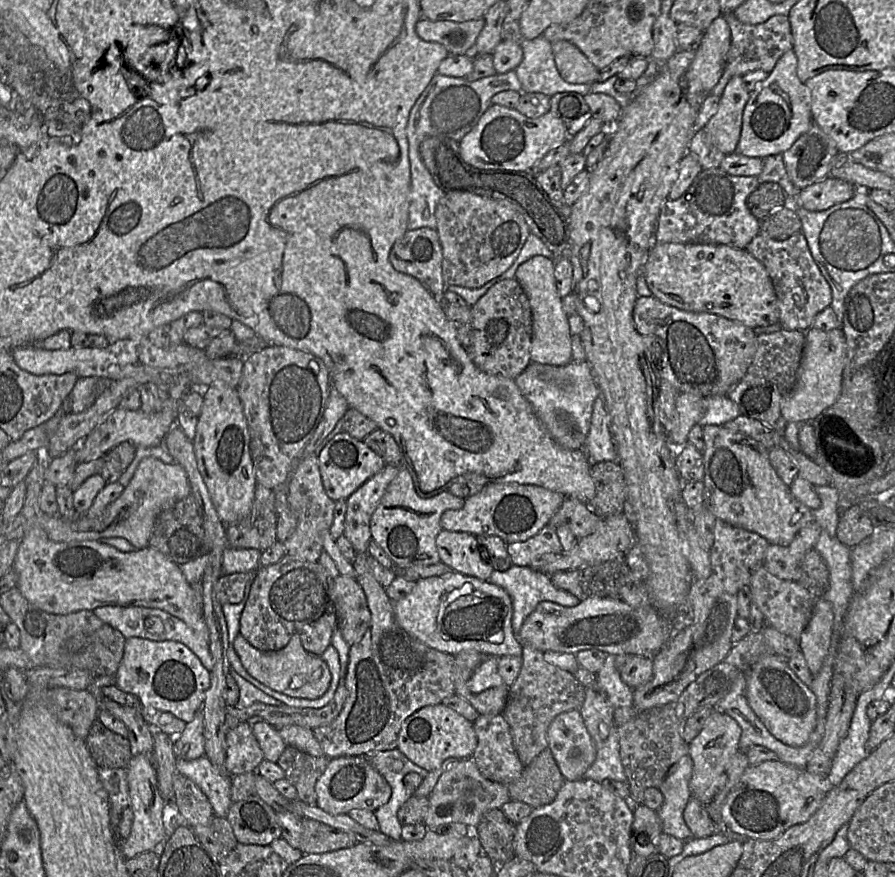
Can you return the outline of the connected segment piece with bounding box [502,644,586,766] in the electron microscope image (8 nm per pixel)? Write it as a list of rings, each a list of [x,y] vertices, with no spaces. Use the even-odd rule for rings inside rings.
[[[524,644],[522,668],[517,679],[509,686],[508,698],[502,712],[509,724],[513,744],[524,766],[548,748],[547,731],[554,718],[570,710],[580,709],[585,699],[586,687],[572,672],[548,663],[543,652]]]

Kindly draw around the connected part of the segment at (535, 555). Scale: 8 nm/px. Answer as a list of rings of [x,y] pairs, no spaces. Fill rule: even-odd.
[[[547,525],[535,536],[521,542],[507,543],[512,565],[530,566],[541,556],[562,552],[556,528]]]

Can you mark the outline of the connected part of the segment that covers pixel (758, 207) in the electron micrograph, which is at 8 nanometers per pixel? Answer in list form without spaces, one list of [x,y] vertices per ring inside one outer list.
[[[763,182],[749,195],[747,206],[751,213],[761,221],[776,209],[784,207],[785,200],[785,191],[779,184]]]

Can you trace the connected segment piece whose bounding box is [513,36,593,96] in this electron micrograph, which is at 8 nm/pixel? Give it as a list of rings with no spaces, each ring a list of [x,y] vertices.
[[[539,36],[524,40],[521,44],[523,59],[513,70],[521,76],[529,72],[529,83],[522,85],[523,93],[542,93],[552,96],[562,92],[575,92],[586,95],[591,92],[592,83],[570,83],[565,81],[555,64],[552,43]]]

